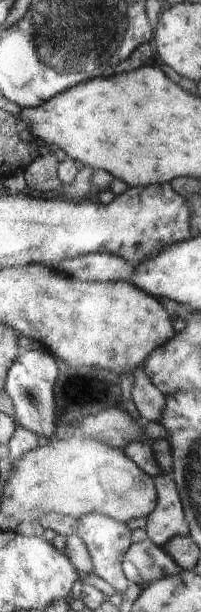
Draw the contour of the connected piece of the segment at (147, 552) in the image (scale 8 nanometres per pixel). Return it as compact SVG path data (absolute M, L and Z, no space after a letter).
M150 539L132 542L125 552L122 566L129 582L141 586L178 575L182 570L162 546L155 545Z

